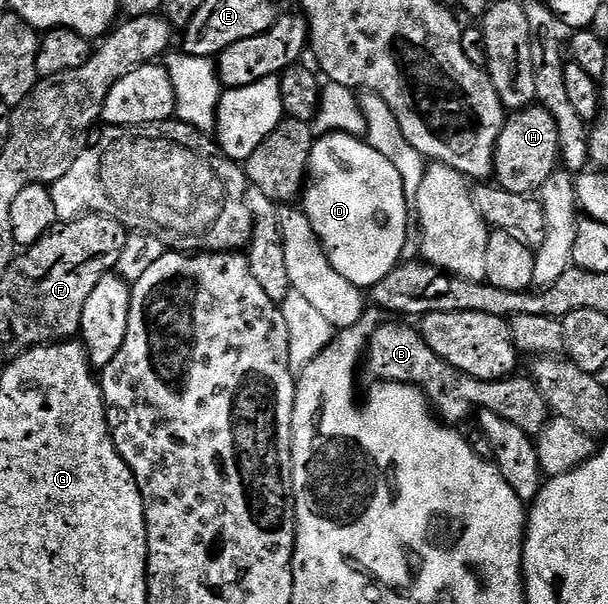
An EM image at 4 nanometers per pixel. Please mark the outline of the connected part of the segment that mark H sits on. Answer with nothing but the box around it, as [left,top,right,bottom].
[493,107,560,195]

